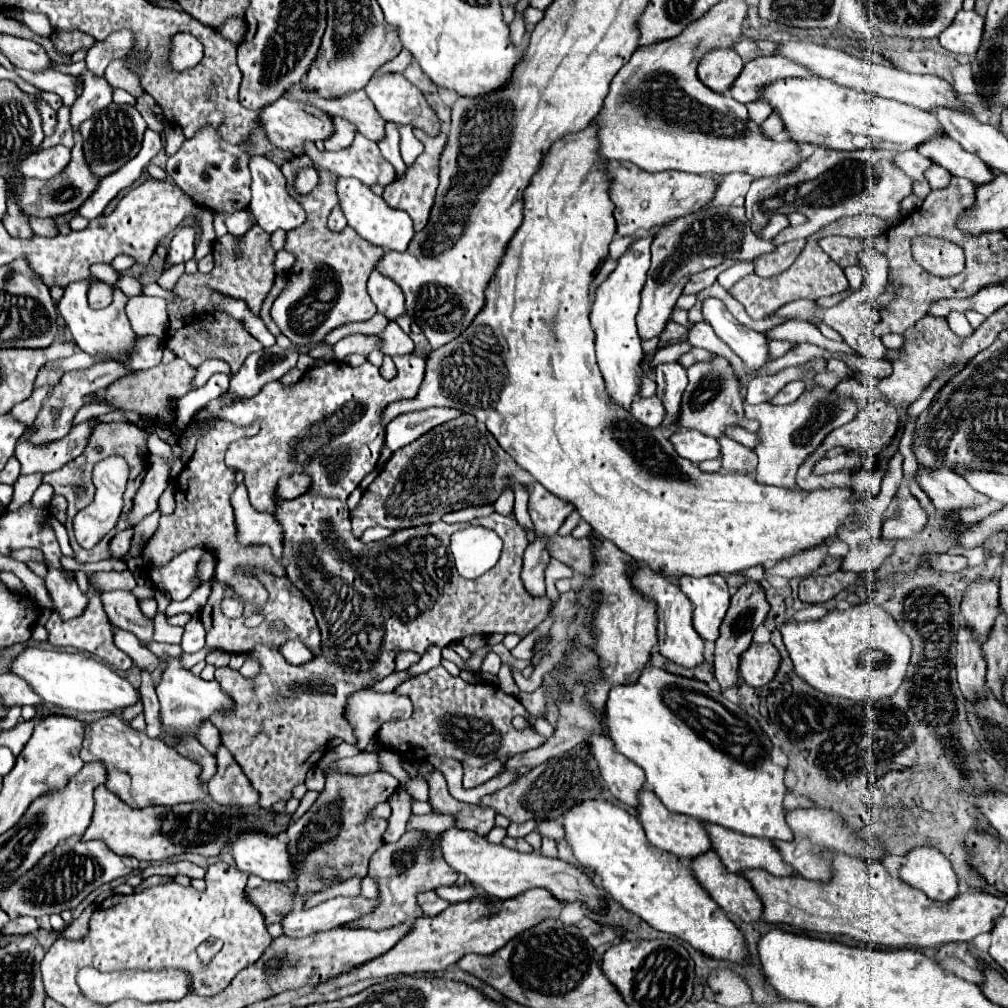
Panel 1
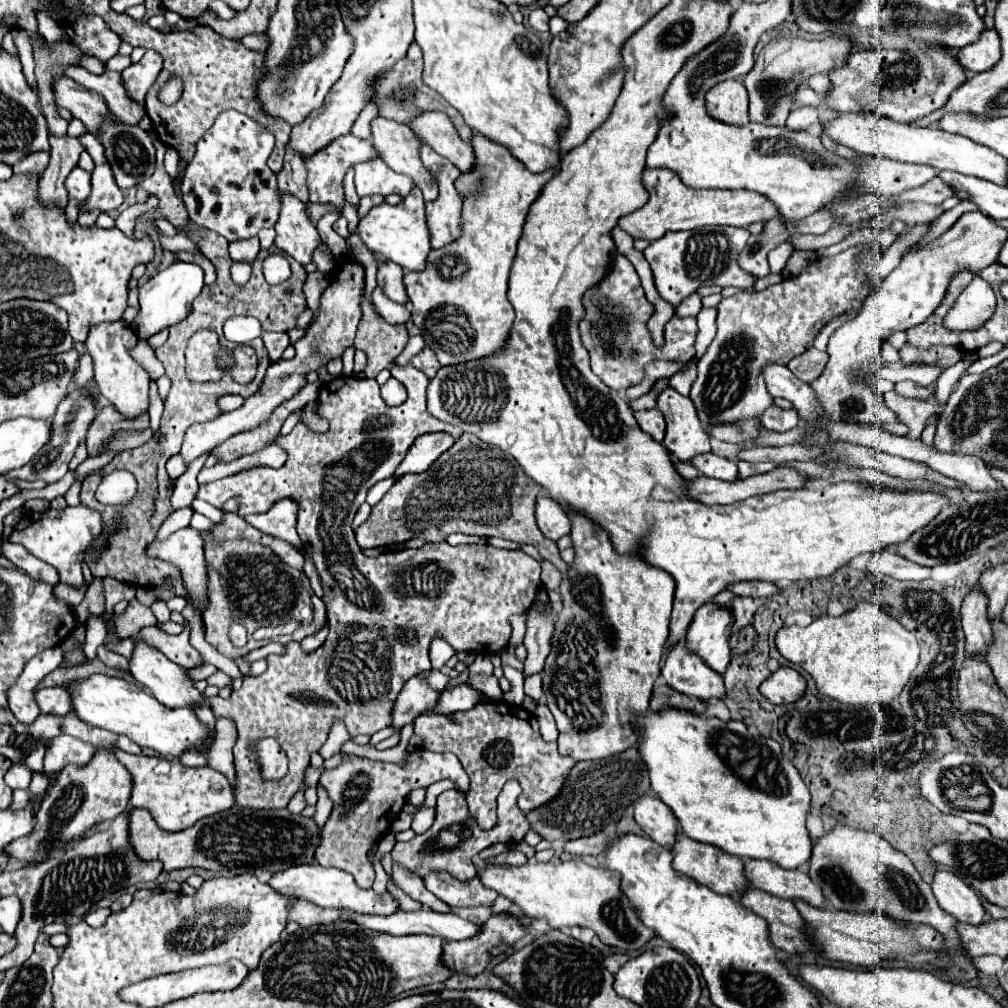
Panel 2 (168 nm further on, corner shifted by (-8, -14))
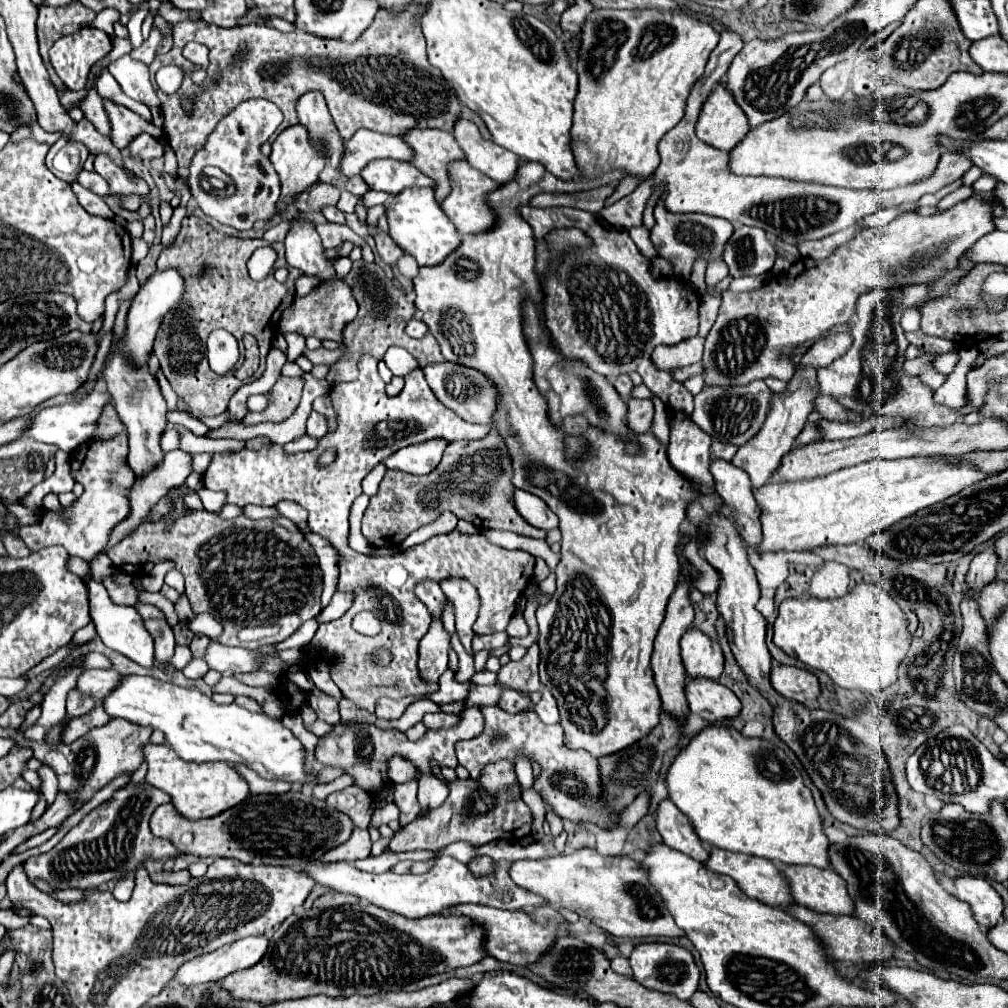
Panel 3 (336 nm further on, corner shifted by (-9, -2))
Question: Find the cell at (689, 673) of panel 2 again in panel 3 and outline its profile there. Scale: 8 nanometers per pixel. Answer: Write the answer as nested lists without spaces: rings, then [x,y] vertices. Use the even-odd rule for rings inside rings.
[[[687,678],[685,694],[689,710],[709,724],[733,720],[741,712],[739,698],[727,686],[721,686],[717,680]]]

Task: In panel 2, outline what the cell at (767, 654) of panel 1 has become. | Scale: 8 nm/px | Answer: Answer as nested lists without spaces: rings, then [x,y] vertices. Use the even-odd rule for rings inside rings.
[[[780,666],[760,684],[760,694],[768,698],[772,704],[796,702],[798,698],[802,698],[804,690],[806,680],[790,666]]]

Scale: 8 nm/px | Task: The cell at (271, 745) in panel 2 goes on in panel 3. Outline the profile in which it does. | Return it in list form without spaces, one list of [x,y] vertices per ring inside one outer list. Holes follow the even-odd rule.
[[[125,676],[121,686],[103,700],[105,712],[139,726],[165,732],[167,744],[187,762],[245,764],[265,780],[283,780],[299,786],[317,786],[317,772],[305,768],[305,748],[279,720],[249,712],[237,704],[215,704],[195,688],[175,686],[151,676]]]

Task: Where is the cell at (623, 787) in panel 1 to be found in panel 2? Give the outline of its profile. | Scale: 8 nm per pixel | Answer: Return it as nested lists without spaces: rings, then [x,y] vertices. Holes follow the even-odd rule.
[[[648,794],[640,796],[638,802],[632,802],[632,814],[638,826],[660,846],[670,848],[672,838],[676,836],[676,818],[664,802],[658,798],[652,798]]]

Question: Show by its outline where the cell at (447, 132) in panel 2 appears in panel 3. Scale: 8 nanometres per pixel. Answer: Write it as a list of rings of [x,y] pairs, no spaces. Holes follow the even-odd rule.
[[[457,120],[453,134],[473,168],[481,170],[485,176],[493,178],[499,184],[507,184],[515,178],[517,168],[521,166],[517,154],[497,146],[491,140],[483,140],[479,128],[473,122]]]

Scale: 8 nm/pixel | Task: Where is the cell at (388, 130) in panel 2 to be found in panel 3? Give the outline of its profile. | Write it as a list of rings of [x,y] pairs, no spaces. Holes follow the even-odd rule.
[[[415,128],[403,138],[415,150],[415,158],[411,164],[415,164],[419,170],[423,170],[429,178],[437,182],[435,196],[439,202],[443,202],[451,190],[447,166],[455,160],[465,160],[457,140],[451,132],[435,128]]]

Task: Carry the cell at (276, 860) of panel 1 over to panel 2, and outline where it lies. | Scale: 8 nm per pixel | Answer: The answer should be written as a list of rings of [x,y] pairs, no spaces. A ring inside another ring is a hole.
[[[300,864],[300,866],[290,866],[286,870],[274,872],[268,884],[284,896],[294,896],[300,900],[314,902],[316,906],[322,908],[348,908],[360,914],[392,914],[398,910],[398,904],[392,900],[390,892],[384,892],[382,896],[374,894],[374,890],[364,890],[360,888],[352,874],[336,868],[324,868],[320,864]]]

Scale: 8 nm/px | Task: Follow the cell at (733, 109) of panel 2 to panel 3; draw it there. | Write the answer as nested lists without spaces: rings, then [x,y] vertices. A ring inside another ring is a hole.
[[[717,84],[699,114],[697,138],[713,148],[731,150],[747,132],[749,122],[743,110],[735,104],[729,90],[725,90],[725,84]]]

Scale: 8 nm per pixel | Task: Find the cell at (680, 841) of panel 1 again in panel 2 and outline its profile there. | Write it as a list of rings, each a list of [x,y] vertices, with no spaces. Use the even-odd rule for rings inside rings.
[[[678,832],[676,834],[676,842],[670,848],[670,852],[674,854],[672,866],[680,874],[686,874],[686,876],[694,878],[698,884],[704,884],[710,890],[716,890],[718,894],[732,896],[732,894],[736,894],[736,890],[748,888],[748,882],[744,878],[742,860],[740,858],[728,858],[728,854],[720,854],[720,850],[716,850],[716,846],[704,846],[702,842],[692,842],[686,834]]]

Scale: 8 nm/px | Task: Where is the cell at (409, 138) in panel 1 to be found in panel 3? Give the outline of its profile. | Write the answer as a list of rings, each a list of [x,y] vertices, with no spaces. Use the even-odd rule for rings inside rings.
[[[407,188],[385,206],[391,238],[405,252],[409,252],[419,262],[419,266],[441,264],[461,244],[461,236],[453,226],[453,222],[449,222],[447,214],[443,214],[441,204],[435,200],[433,188]]]

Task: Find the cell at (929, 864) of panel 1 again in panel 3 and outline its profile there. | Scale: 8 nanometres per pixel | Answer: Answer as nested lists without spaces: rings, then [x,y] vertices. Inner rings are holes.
[[[961,876],[955,878],[957,898],[967,902],[975,914],[975,920],[985,926],[985,930],[993,928],[1003,916],[1003,900],[989,880],[977,876]]]

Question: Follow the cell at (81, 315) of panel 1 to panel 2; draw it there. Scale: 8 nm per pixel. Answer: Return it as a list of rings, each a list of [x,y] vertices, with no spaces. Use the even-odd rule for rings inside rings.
[[[126,320],[96,324],[96,326],[92,326],[92,330],[88,332],[88,338],[86,338],[86,350],[94,362],[94,380],[96,380],[100,394],[128,418],[134,418],[134,416],[142,414],[144,410],[148,410],[150,376],[130,356],[130,350],[136,346],[136,342],[138,342],[136,332],[132,330],[130,322],[126,322]]]

